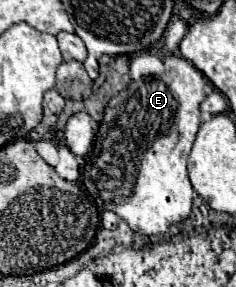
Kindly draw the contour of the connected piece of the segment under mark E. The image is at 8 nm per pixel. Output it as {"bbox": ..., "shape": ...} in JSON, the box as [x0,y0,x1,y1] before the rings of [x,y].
{"bbox":[82,56,208,236],"shape":[[[166,56],[164,66],[166,70],[162,76],[148,76],[140,82],[134,80],[108,102],[104,110],[106,118],[102,118],[94,146],[82,166],[82,184],[94,198],[98,210],[118,214],[134,232],[144,236],[164,234],[172,224],[186,220],[190,214],[194,190],[188,180],[186,160],[200,128],[198,106],[206,96],[208,84],[204,74],[182,56]]]}

